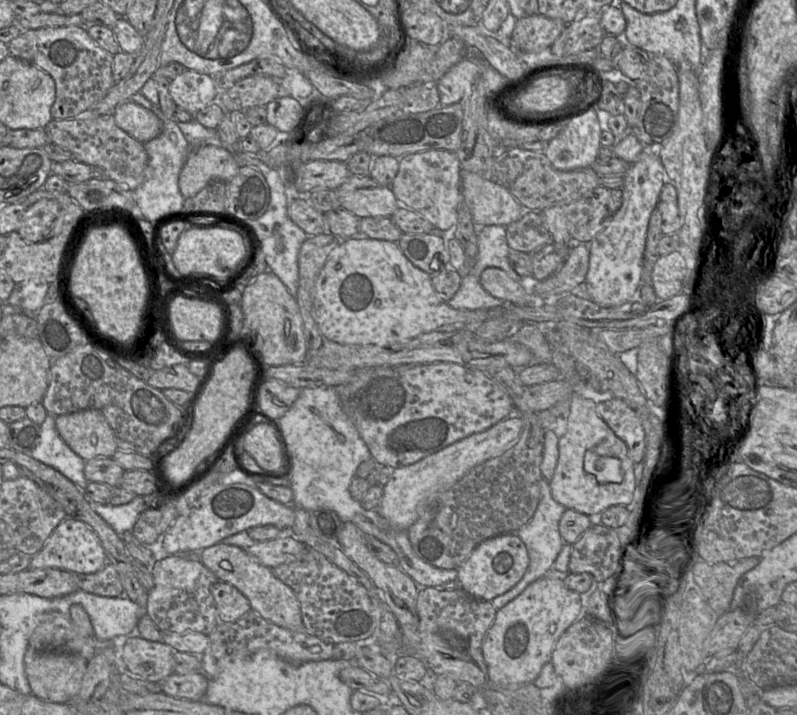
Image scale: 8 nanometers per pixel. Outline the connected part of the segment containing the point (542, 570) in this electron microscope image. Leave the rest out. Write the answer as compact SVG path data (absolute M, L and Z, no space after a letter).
M542 478L540 487L540 501L531 520L524 524L516 534L525 543L529 554L529 566L521 580L510 590L491 600L492 605L501 609L510 601L520 595L530 584L548 575L554 566L564 541L559 531L559 521L567 510L565 506L555 501L551 494L549 482Z

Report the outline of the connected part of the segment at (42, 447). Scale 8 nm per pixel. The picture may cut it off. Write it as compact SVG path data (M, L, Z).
M47 414L44 422L40 425L40 441L31 451L30 456L59 471L84 490L88 483L84 475L86 461L61 438L55 426L56 416L58 415Z

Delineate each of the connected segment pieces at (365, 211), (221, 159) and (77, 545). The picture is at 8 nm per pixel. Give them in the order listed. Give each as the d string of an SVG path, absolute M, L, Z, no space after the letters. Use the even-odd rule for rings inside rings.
M369 175L350 177L336 190L341 207L365 217L391 217L400 206L390 186L383 186Z
M203 145L191 148L179 174L180 192L184 198L192 197L211 181L229 182L238 169L234 154L223 147Z
M66 518L54 529L42 549L31 557L30 569L58 568L76 574L91 574L105 565L105 552L97 534L86 523Z

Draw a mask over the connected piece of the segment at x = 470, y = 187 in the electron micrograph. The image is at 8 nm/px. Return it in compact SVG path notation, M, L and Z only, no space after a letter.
M461 169L461 191L462 201L471 211L477 226L502 225L506 227L518 221L526 211L533 211L522 206L503 185L484 179L482 174L463 169Z

